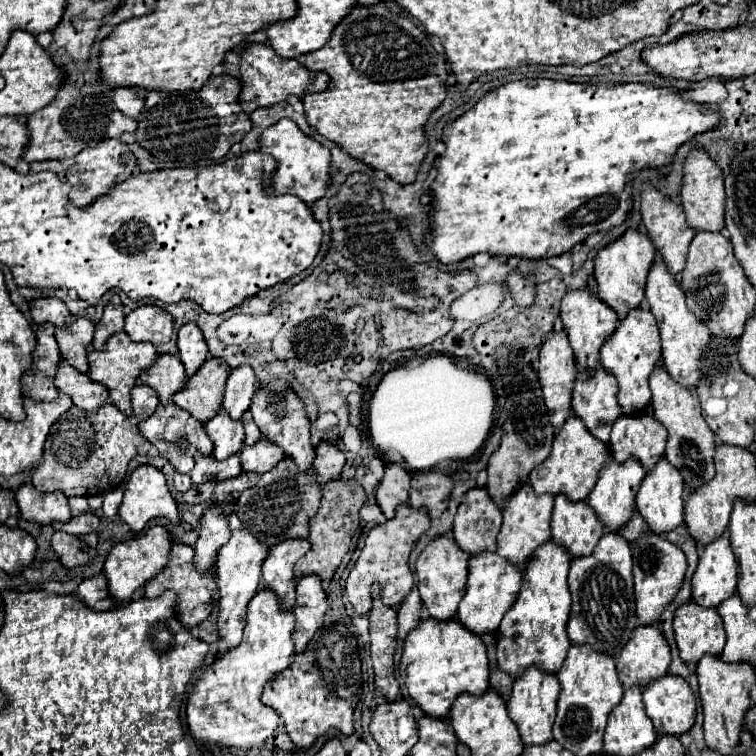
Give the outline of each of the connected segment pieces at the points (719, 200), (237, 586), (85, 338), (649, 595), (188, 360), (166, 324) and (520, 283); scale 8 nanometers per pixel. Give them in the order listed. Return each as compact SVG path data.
M695 149L685 159L685 177L681 189L681 205L687 215L691 229L695 231L721 231L725 227L725 189L723 189L723 173L715 165L715 161L703 151Z
M247 529L233 531L229 543L221 547L217 561L215 561L215 581L217 581L217 597L219 597L219 639L223 639L229 647L235 647L237 641L241 641L245 617L247 617L247 605L253 599L253 595L259 591L261 585L261 565L267 557L269 549L253 537Z
M85 317L73 321L65 329L55 329L55 337L57 337L63 359L71 367L79 369L81 373L89 371L87 349L93 341L93 333L95 333L95 325L93 325L93 321L89 321Z
M649 533L637 539L635 543L631 543L631 553L633 553L633 577L635 577L639 625L655 625L659 623L665 607L679 593L685 579L685 571L687 571L687 561L677 545L669 543L665 537L655 535L655 533Z
M185 323L179 329L177 347L179 347L179 357L185 365L185 371L191 377L207 359L207 343L203 339L201 329L195 323Z
M157 305L137 307L125 317L125 333L133 341L163 345L169 341L171 331L173 331L173 317Z
M511 273L507 277L507 289L511 293L511 297L515 299L517 305L531 305L533 299L535 299L535 283L533 281L527 281L521 273Z

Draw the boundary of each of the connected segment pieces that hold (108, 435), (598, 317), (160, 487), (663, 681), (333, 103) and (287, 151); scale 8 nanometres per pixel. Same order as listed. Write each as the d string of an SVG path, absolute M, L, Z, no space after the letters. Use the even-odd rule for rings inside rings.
M135 385L131 389L131 405L133 405L131 415L123 415L109 401L105 401L105 405L101 405L101 409L93 413L77 409L73 405L51 425L43 449L43 461L33 471L31 483L39 491L63 491L67 497L103 495L117 489L123 483L129 461L135 455L157 457L157 449L149 441L145 441L145 437L141 437L137 425L139 421L155 413L159 397L153 389L149 389L149 385Z
M589 289L583 291L569 291L563 297L561 303L561 321L563 321L563 329L567 333L567 339L575 351L575 359L577 359L577 367L579 369L597 369L599 367L599 351L601 345L609 339L609 335L613 335L613 329L617 329L617 313L613 313L613 309L609 309L601 299L597 299Z
M139 465L127 479L125 483L125 491L123 491L123 503L119 509L119 517L131 527L131 531L141 533L151 519L169 519L173 523L179 521L179 513L177 513L177 503L171 497L167 483L165 483L165 475L151 467L151 465Z
M665 675L649 683L643 691L645 713L659 735L683 735L695 723L697 701L689 683L675 675Z
M379 3L379 5L373 5L373 7L355 7L355 9L337 25L337 29L333 31L331 41L329 41L323 49L305 55L305 67L307 67L307 69L311 69L311 71L325 71L325 73L331 77L331 83L329 83L329 87L327 87L323 93L309 93L309 95L303 97L305 115L307 115L309 125L315 127L323 137L327 137L327 139L335 141L339 147L343 147L351 157L355 157L355 159L359 159L359 161L371 165L373 169L385 171L393 181L403 183L403 185L405 185L405 183L413 183L415 177L417 177L417 171L419 171L419 167L421 167L421 163L423 163L423 159L425 159L425 155L427 155L427 151L429 151L429 143L427 143L427 137L425 137L425 123L427 123L429 115L431 115L431 113L443 103L443 99L447 97L447 77L449 77L449 73L451 73L451 67L449 67L447 57L445 57L443 53L441 53L439 61L437 61L437 57L439 57L439 55L437 55L435 47L431 45L429 35L427 35L423 29L419 29L411 19L407 19L407 17L403 17L403 15L391 13L385 3Z
M281 119L273 127L265 129L261 135L261 151L271 153L277 161L277 173L273 177L273 191L275 193L291 193L305 201L307 205L319 201L329 183L331 183L331 151L317 143L315 139L307 137L295 121L291 119Z

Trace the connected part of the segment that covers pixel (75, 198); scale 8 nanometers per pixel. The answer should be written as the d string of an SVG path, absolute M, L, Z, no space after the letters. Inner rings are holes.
M105 139L101 141L97 147L89 147L89 149L83 149L75 159L73 159L73 165L71 169L67 171L65 179L67 183L71 183L71 189L69 189L69 199L73 203L77 203L77 207L85 207L85 205L91 205L93 201L97 201L97 197L103 197L107 195L113 185L121 183L123 179L131 177L133 173L137 171L137 157L131 153L131 149L117 141L117 139Z

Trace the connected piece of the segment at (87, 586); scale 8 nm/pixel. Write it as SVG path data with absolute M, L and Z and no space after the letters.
M103 575L99 577L91 577L91 579L85 579L79 589L75 591L75 595L79 599L85 601L85 605L89 605L91 609L95 611L109 611L113 607L117 607L117 601L113 601L111 593L107 591L107 581Z

